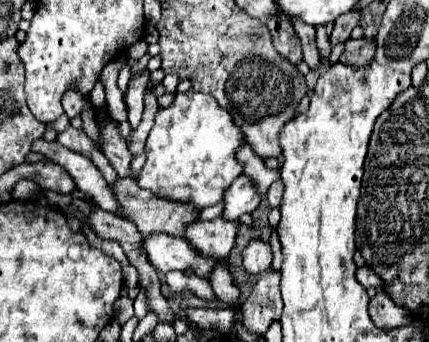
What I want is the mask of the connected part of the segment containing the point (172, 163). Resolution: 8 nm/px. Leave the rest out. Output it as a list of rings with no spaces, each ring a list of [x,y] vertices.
[[[198,91],[176,93],[170,107],[156,113],[156,123],[146,141],[146,163],[138,175],[138,187],[162,195],[168,201],[192,203],[196,211],[222,201],[224,189],[242,173],[236,151],[242,131],[212,95]]]

